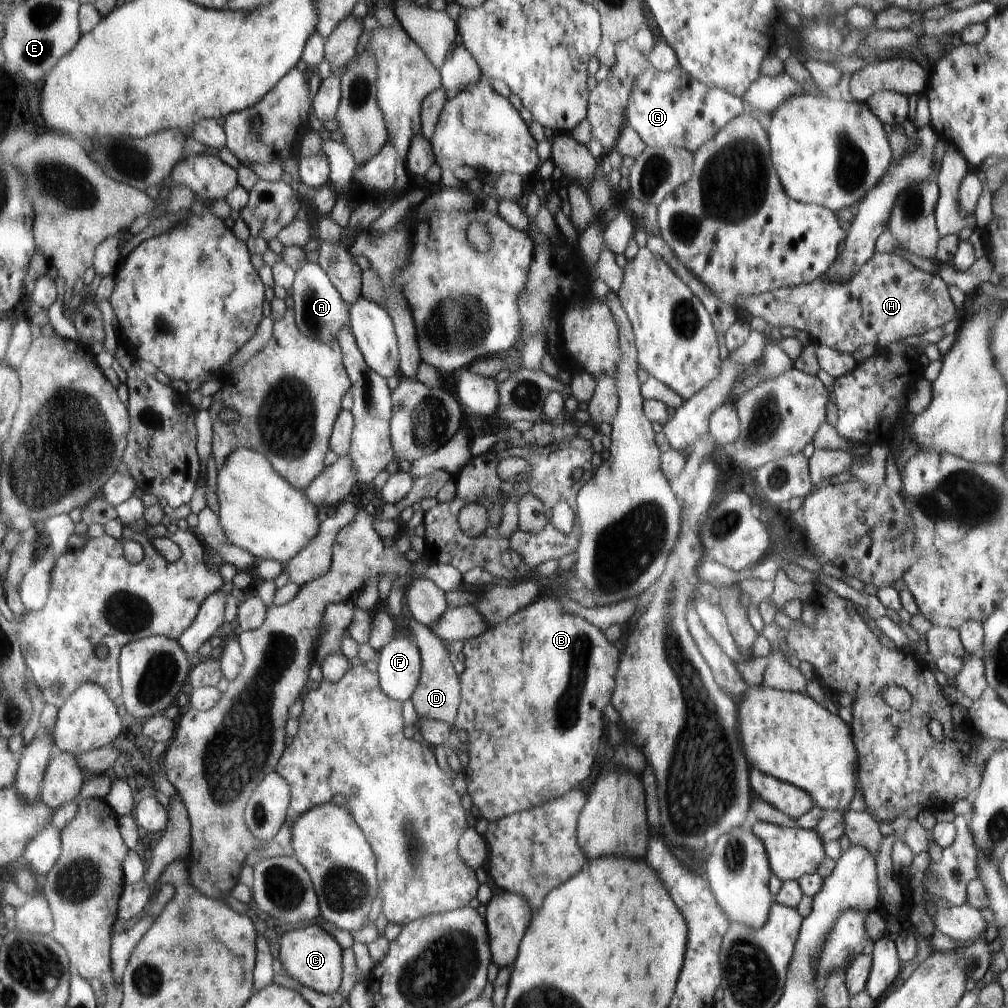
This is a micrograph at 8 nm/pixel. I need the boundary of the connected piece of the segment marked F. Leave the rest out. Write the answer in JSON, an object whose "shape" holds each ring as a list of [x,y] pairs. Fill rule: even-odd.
{"shape":[[[396,635],[377,654],[382,690],[404,702],[411,698],[421,677],[420,651],[406,637]]]}

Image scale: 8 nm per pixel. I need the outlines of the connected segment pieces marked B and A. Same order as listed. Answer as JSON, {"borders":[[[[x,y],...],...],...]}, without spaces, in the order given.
{"borders":[[[[545,595],[539,596],[532,605],[514,613],[506,621],[490,627],[477,637],[464,641],[463,654],[465,658],[465,668],[459,676],[461,684],[461,701],[455,718],[455,728],[466,730],[468,741],[471,742],[469,750],[470,762],[464,768],[461,775],[464,792],[468,792],[473,802],[473,809],[480,817],[487,821],[495,821],[499,818],[542,806],[553,798],[562,797],[569,790],[574,789],[576,784],[586,780],[592,774],[592,764],[596,760],[596,754],[602,744],[602,734],[604,734],[604,720],[602,720],[602,710],[611,704],[613,698],[614,676],[618,664],[618,650],[614,644],[610,644],[606,634],[585,618],[576,614],[571,614],[562,608],[560,601],[556,598],[548,598]]],[[[306,262],[295,272],[292,290],[297,326],[304,334],[315,341],[331,344],[336,341],[339,333],[345,327],[350,327],[349,305],[344,302],[336,287],[330,282],[326,271],[318,263]]]]}

